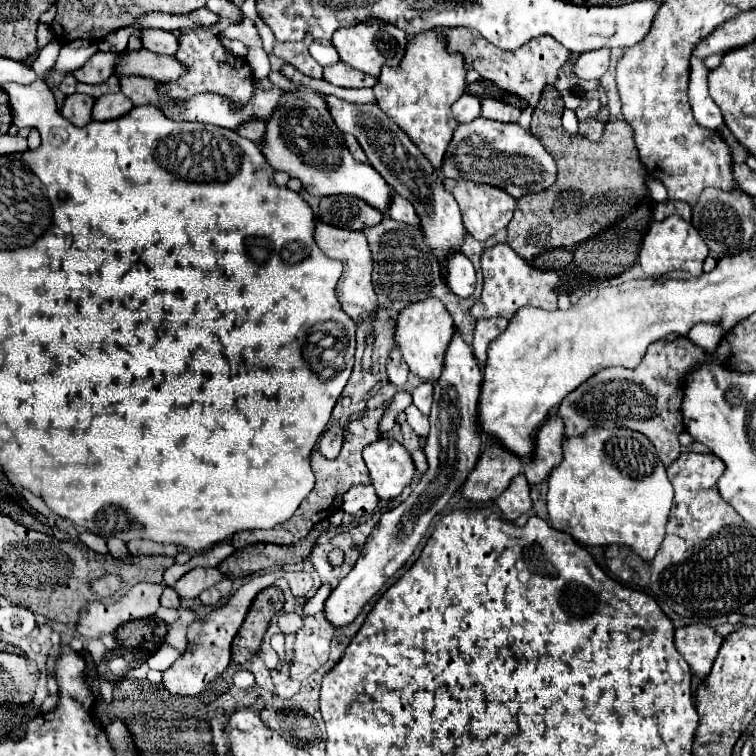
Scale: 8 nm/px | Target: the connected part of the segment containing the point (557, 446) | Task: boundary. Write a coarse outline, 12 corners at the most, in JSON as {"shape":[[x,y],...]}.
{"shape":[[550,415],[536,431],[536,447],[524,475],[544,481],[562,461],[564,425]]}

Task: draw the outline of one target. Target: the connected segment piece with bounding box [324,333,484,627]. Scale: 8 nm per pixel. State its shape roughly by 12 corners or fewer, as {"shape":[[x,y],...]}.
{"shape":[[454,335],[434,383],[428,471],[324,603],[334,627],[408,561],[482,451],[482,371]]}

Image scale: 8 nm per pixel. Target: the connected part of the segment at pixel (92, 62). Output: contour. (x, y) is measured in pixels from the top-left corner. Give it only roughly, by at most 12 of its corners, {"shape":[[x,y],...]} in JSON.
{"shape":[[98,51],[72,75],[82,83],[102,83],[122,55]]}

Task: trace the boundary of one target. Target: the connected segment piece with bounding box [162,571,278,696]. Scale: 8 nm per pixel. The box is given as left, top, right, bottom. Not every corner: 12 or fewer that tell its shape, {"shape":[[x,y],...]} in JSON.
{"shape":[[276,571],[242,585],[188,625],[188,645],[164,671],[170,695],[202,693],[230,663],[254,597]]}

